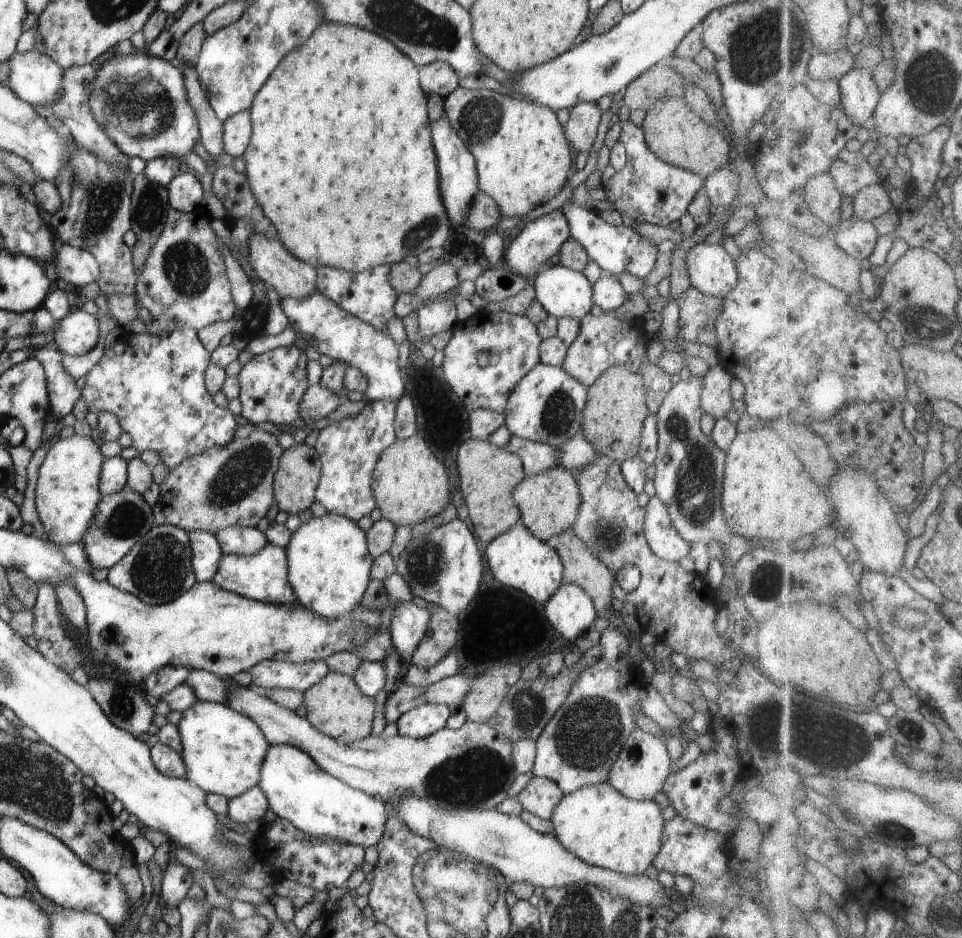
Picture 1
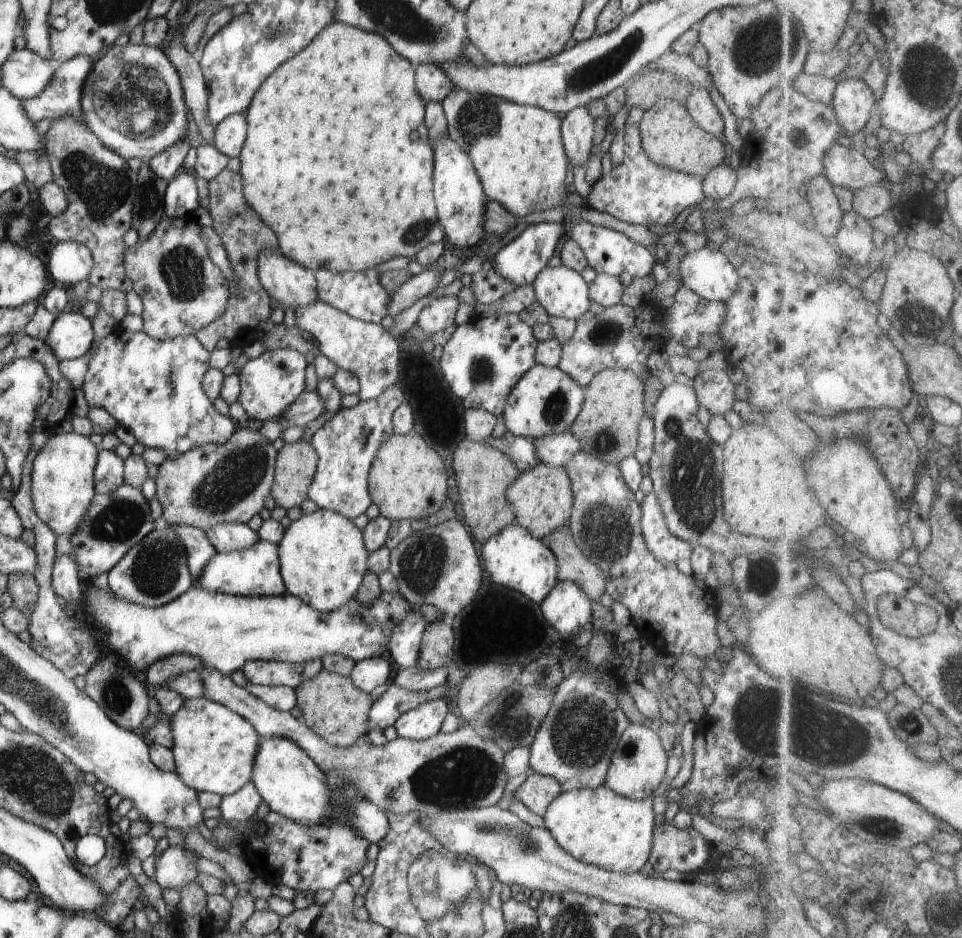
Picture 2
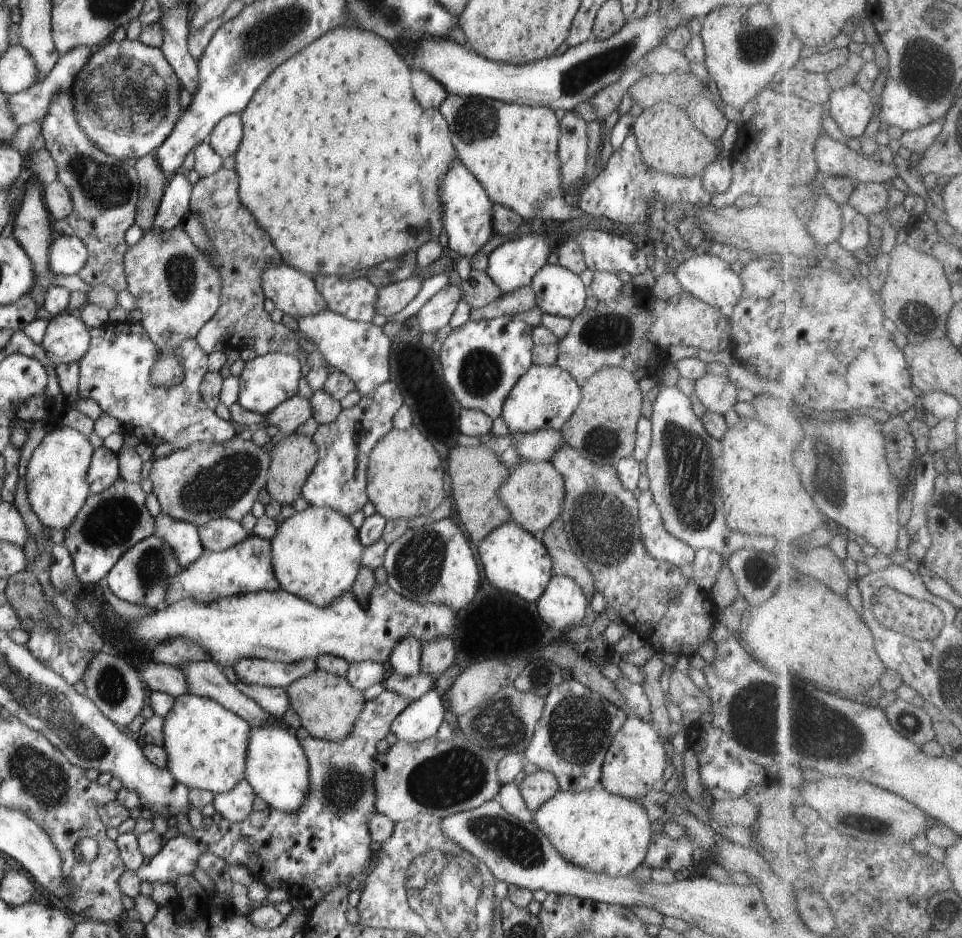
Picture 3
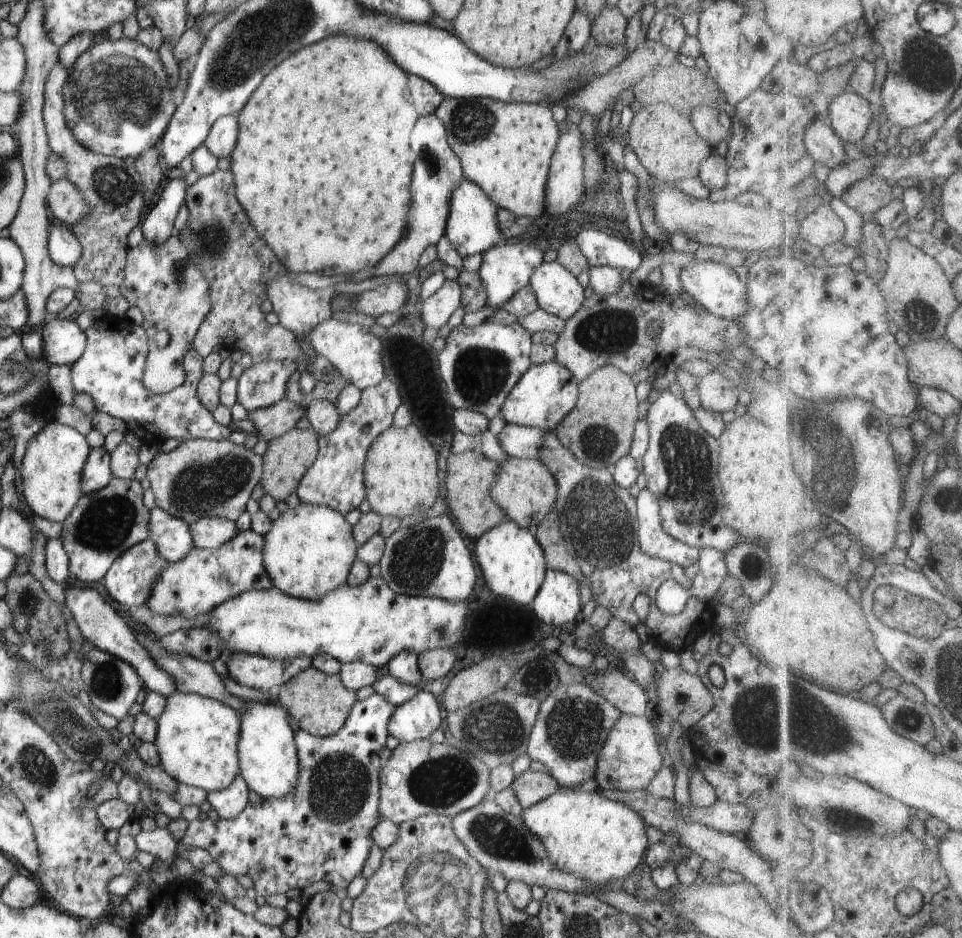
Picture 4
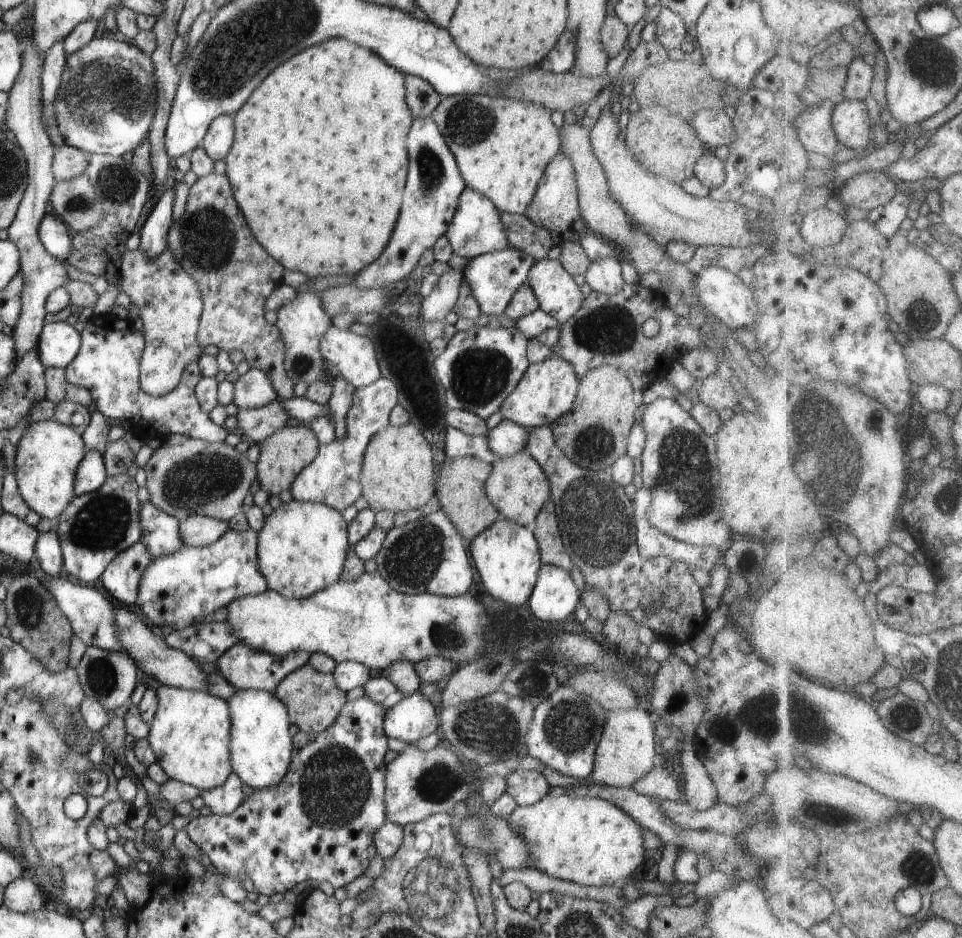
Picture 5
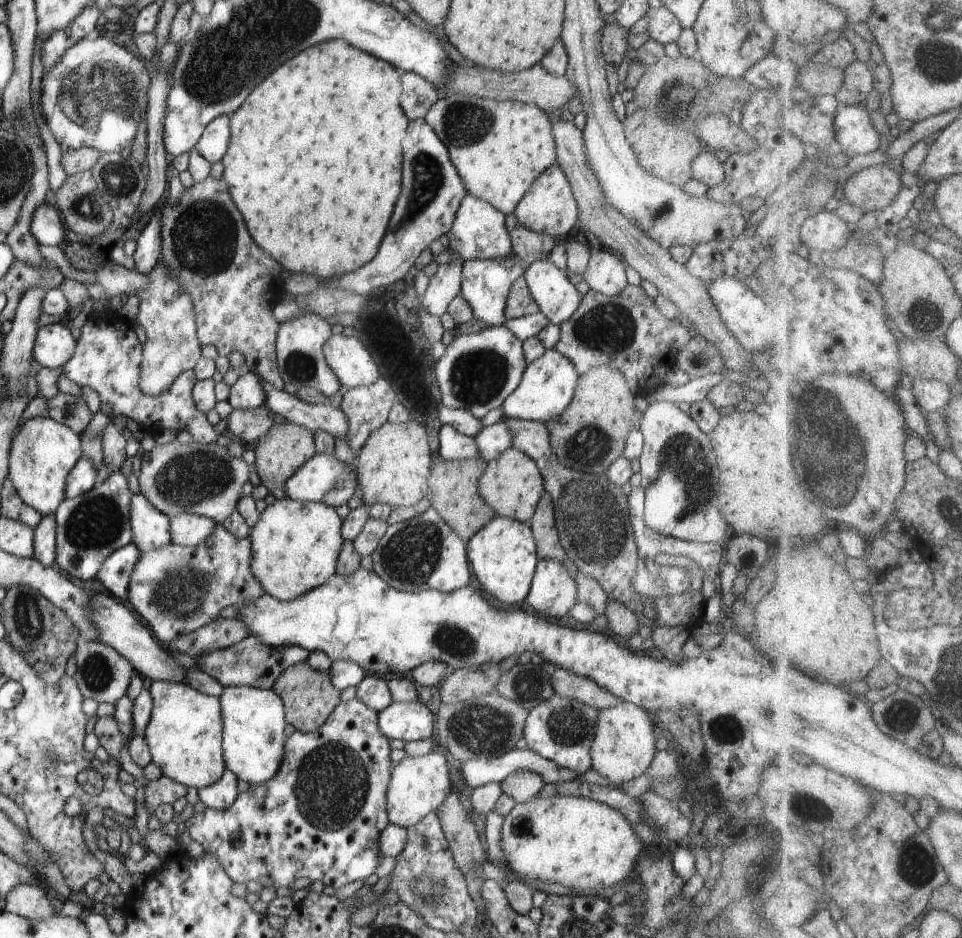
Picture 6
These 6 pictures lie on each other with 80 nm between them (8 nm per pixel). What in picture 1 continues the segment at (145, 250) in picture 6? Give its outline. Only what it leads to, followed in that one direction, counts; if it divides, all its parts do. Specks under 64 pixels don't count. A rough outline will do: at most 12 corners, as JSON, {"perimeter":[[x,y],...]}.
{"perimeter":[[178,173],[166,187],[172,209],[189,213],[201,204],[203,184]]}

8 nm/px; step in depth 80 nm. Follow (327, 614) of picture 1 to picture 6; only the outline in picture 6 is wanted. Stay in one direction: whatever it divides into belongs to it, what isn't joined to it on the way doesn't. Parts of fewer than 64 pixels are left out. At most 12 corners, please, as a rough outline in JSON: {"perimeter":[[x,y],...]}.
{"perimeter":[[290,498],[260,513],[250,568],[288,601],[336,574],[332,506]]}

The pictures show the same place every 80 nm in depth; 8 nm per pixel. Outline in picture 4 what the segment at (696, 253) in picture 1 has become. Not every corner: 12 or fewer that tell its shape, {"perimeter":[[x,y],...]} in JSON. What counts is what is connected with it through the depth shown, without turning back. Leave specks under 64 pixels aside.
{"perimeter":[[691,262],[680,284],[714,316],[737,320],[746,284],[720,262]]}

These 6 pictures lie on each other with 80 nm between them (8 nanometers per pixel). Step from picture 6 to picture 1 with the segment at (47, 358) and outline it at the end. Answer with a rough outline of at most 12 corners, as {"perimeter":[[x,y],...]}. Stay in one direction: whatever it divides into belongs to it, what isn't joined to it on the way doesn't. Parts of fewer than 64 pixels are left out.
{"perimeter":[[74,308],[55,323],[52,344],[63,355],[97,343],[97,319]]}

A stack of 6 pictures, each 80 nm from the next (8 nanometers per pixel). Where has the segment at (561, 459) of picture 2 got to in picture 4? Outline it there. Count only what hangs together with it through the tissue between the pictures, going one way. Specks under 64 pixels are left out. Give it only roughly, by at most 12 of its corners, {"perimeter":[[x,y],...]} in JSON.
{"perimeter":[[506,423],[498,442],[511,458],[536,458],[548,431]]}

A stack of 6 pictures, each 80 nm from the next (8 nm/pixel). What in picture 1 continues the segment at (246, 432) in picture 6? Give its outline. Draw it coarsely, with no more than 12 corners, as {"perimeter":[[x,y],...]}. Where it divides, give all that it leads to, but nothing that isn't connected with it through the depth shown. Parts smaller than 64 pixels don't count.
{"perimeter":[[309,386],[299,404],[298,424],[327,417],[338,394]]}

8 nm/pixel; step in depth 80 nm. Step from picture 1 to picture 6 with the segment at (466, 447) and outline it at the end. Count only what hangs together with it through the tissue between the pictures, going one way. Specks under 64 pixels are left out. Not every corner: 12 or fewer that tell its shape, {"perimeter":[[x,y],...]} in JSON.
{"perimeter":[[437,458],[430,507],[467,543],[495,518],[488,461]]}

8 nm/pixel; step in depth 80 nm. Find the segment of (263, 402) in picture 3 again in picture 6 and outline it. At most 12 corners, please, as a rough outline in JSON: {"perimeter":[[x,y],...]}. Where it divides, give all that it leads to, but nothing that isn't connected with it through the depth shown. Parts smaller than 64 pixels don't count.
{"perimeter":[[256,372],[240,376],[227,400],[232,409],[256,409],[266,402]]}

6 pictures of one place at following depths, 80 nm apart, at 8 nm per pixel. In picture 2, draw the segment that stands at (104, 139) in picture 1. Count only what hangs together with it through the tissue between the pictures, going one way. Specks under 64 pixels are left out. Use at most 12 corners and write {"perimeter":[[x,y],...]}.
{"perimeter":[[91,58],[60,64],[36,98],[20,100],[37,123],[82,120],[82,88]]}

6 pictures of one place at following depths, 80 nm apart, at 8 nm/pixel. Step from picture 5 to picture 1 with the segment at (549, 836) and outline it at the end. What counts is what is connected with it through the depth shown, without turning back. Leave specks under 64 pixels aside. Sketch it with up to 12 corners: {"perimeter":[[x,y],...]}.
{"perimeter":[[606,782],[564,795],[550,822],[587,865],[642,875],[663,843],[654,799]]}

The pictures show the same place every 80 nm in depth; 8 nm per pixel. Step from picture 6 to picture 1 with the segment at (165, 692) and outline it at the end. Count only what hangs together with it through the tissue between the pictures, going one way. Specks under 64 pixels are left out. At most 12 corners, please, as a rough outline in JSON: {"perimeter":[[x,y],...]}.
{"perimeter":[[200,699],[177,725],[191,785],[257,785],[270,744],[251,718]]}

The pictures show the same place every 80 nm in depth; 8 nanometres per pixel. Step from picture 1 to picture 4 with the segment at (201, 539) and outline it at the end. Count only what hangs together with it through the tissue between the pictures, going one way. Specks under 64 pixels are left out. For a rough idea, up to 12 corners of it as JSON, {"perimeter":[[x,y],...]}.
{"perimeter":[[161,510],[150,512],[150,534],[168,562],[190,554],[190,526]]}

